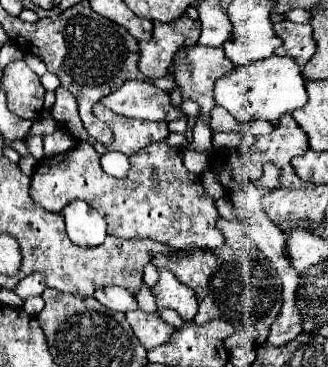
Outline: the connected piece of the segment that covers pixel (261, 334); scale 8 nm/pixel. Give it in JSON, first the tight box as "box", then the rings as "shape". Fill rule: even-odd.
{"box":[152,220,282,350],"shape":[[[218,220],[220,232],[226,236],[226,244],[218,250],[190,250],[186,256],[154,256],[152,264],[158,270],[170,270],[182,284],[194,290],[198,300],[198,314],[194,318],[196,324],[200,320],[214,320],[214,318],[226,318],[234,326],[234,334],[226,338],[224,346],[226,350],[232,348],[258,348],[266,342],[268,330],[272,322],[276,320],[280,308],[282,308],[282,286],[280,276],[276,270],[272,270],[270,262],[262,254],[252,254],[252,244],[246,228],[240,220]],[[204,282],[210,282],[206,286]],[[212,282],[218,282],[218,292],[214,294]]]}

